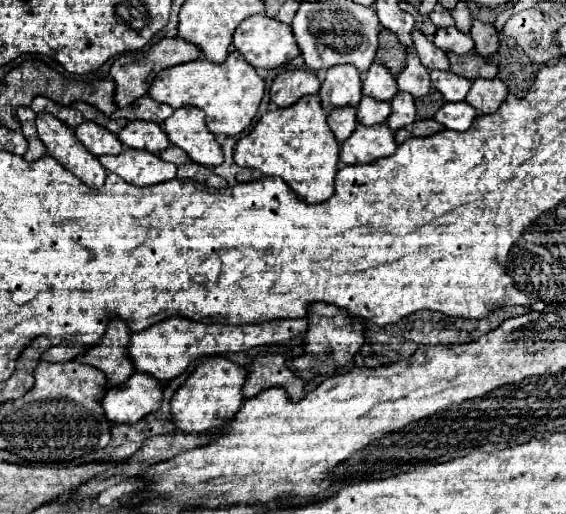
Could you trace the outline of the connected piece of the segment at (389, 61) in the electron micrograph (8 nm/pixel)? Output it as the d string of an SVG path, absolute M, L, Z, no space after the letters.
M380 30L380 46L378 46L378 54L376 54L374 62L384 64L392 72L392 76L396 76L402 70L402 66L406 64L406 52L408 52L408 48L404 44L400 44L400 40L394 32Z

